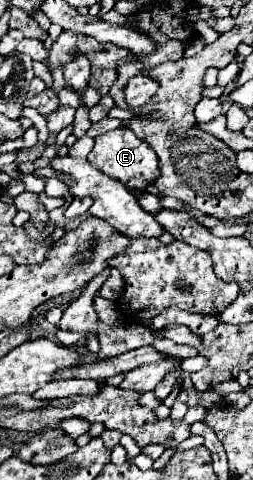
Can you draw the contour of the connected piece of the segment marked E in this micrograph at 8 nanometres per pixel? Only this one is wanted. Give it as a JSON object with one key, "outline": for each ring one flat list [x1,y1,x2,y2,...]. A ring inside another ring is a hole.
{"outline":[[118,127,108,133,98,135,94,149,88,153,88,161,96,169,100,169,106,175,112,175,120,183,124,183,124,187,132,193,146,193,148,185,154,185,154,181,160,177,156,151,148,143,138,139,128,127]]}

